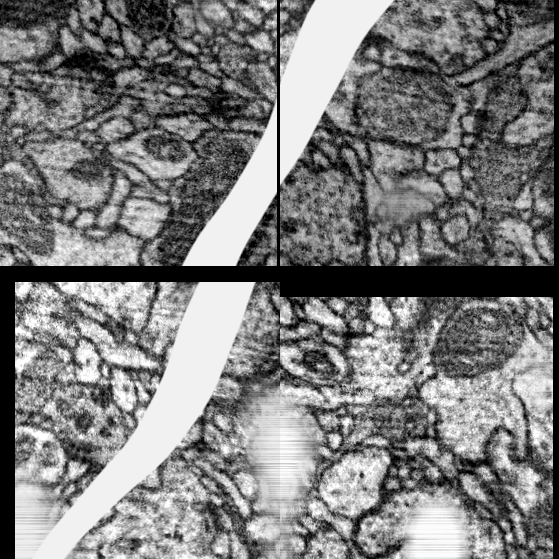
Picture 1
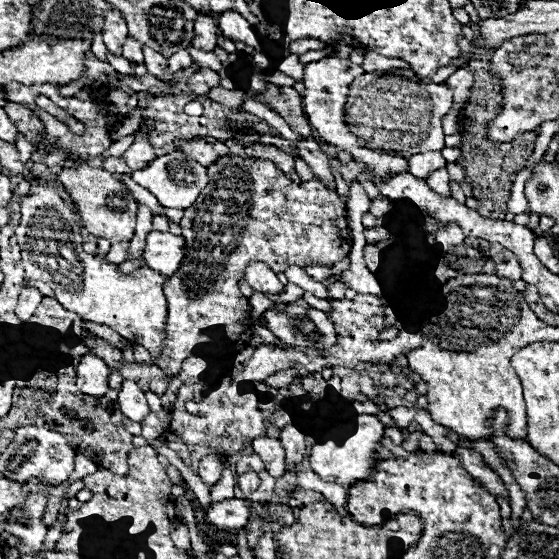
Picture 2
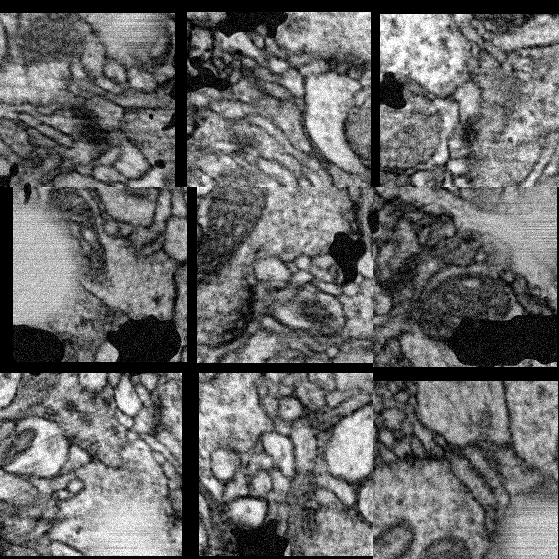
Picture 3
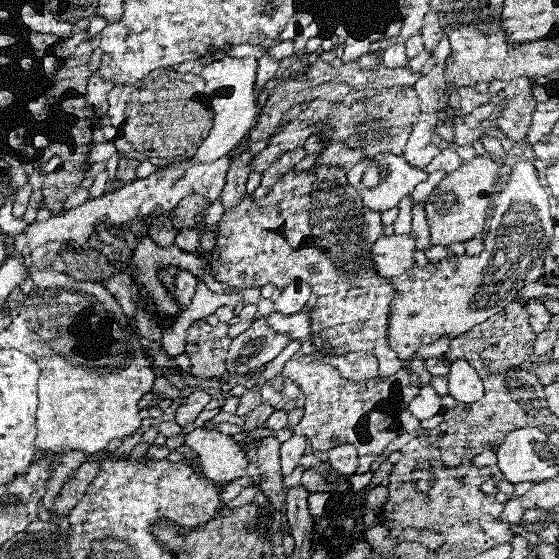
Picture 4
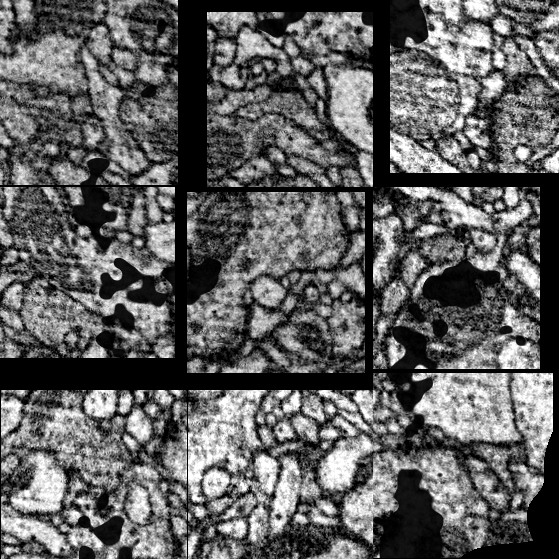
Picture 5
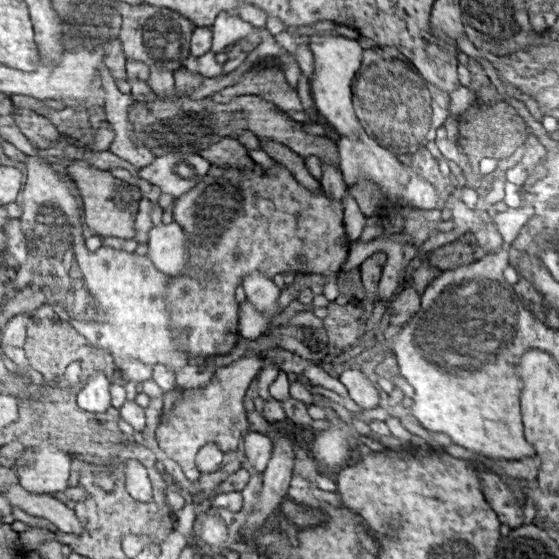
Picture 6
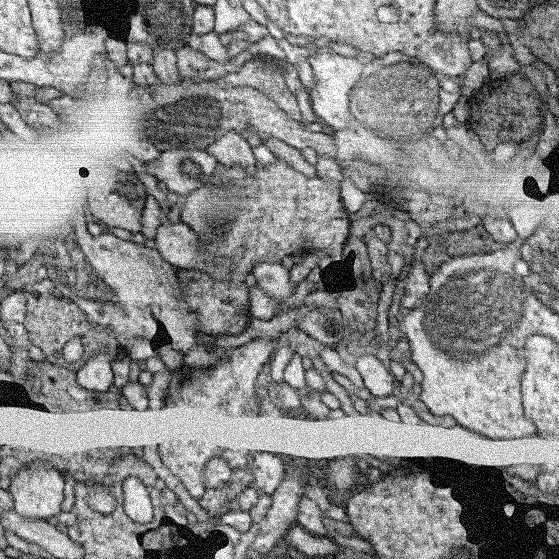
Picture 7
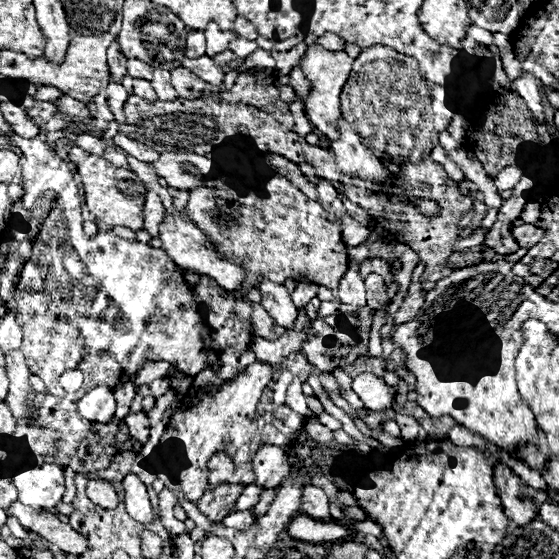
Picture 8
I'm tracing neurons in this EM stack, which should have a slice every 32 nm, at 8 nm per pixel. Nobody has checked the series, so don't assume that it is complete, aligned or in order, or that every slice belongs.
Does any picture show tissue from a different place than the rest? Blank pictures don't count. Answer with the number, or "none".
none

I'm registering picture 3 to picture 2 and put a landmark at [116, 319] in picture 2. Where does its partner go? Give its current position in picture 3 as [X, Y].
[130, 304]

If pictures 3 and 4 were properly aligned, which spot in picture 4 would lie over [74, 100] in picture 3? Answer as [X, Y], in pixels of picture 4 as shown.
[451, 74]

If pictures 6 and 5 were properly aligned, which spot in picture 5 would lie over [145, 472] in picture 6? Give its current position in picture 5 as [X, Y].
[146, 495]

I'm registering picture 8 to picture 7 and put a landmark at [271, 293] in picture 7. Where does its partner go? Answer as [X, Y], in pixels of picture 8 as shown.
[274, 313]

